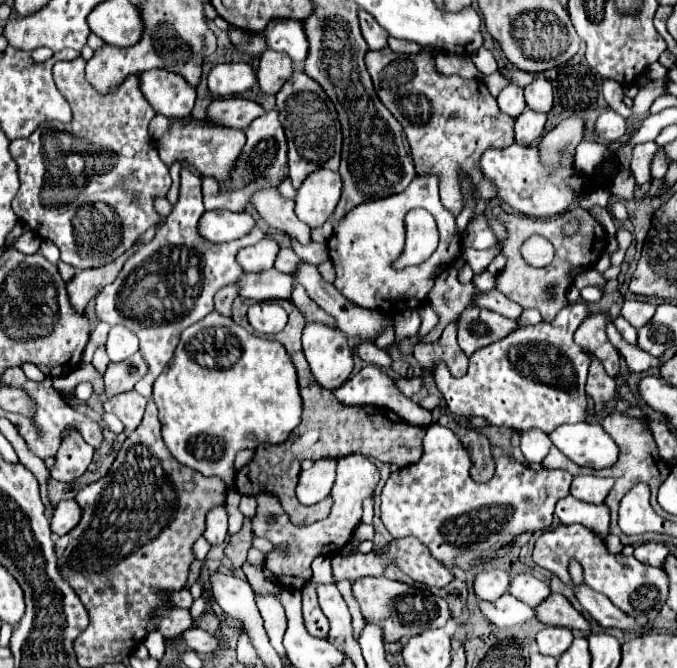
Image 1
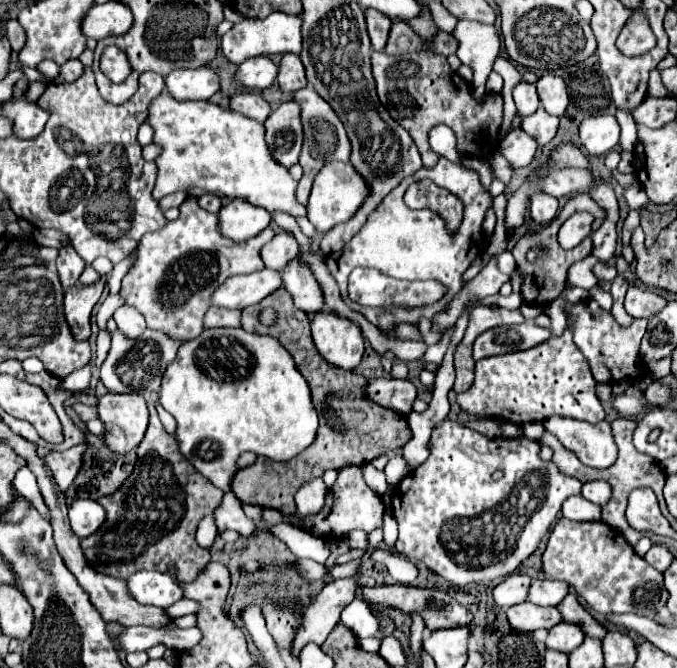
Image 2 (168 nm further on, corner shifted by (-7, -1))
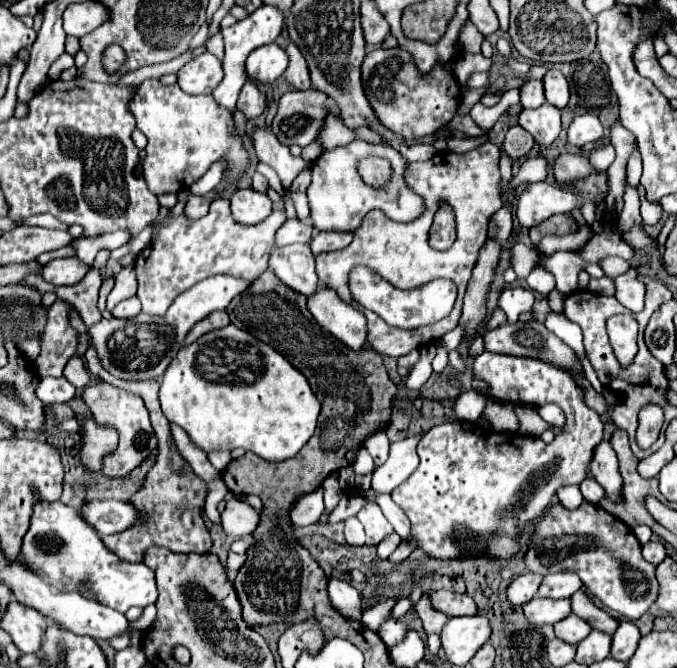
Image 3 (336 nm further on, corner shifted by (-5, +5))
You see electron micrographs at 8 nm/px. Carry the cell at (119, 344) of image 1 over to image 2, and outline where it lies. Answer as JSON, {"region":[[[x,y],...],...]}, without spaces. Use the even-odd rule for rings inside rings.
{"region":[[[122,305],[114,313],[114,319],[118,323],[118,329],[124,331],[124,335],[130,339],[138,339],[142,335],[142,331],[146,329],[146,323],[144,323],[144,317],[140,315],[140,311],[136,311],[134,307],[128,307],[128,305]]]}

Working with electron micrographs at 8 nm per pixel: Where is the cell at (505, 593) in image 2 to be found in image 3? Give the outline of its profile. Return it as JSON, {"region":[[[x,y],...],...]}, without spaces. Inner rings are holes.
{"region":[[[526,573],[526,575],[520,575],[520,577],[512,579],[508,589],[506,589],[508,601],[512,605],[518,605],[518,607],[524,605],[526,601],[530,601],[536,595],[540,581],[542,581],[542,577],[538,577],[534,573]]]}

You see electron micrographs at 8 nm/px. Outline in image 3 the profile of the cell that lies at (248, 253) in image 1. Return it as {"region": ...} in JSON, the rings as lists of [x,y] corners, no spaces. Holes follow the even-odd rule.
{"region":[[[288,219],[278,231],[276,231],[276,247],[286,247],[292,243],[308,243],[312,235],[312,227],[298,221],[298,219]]]}

